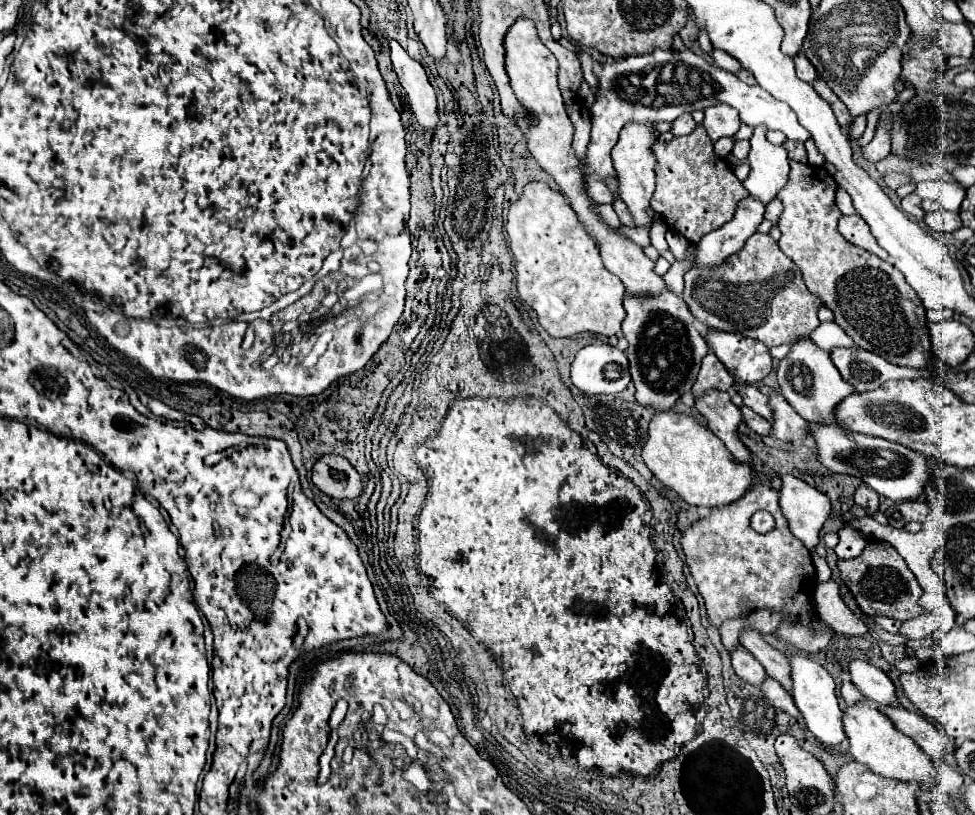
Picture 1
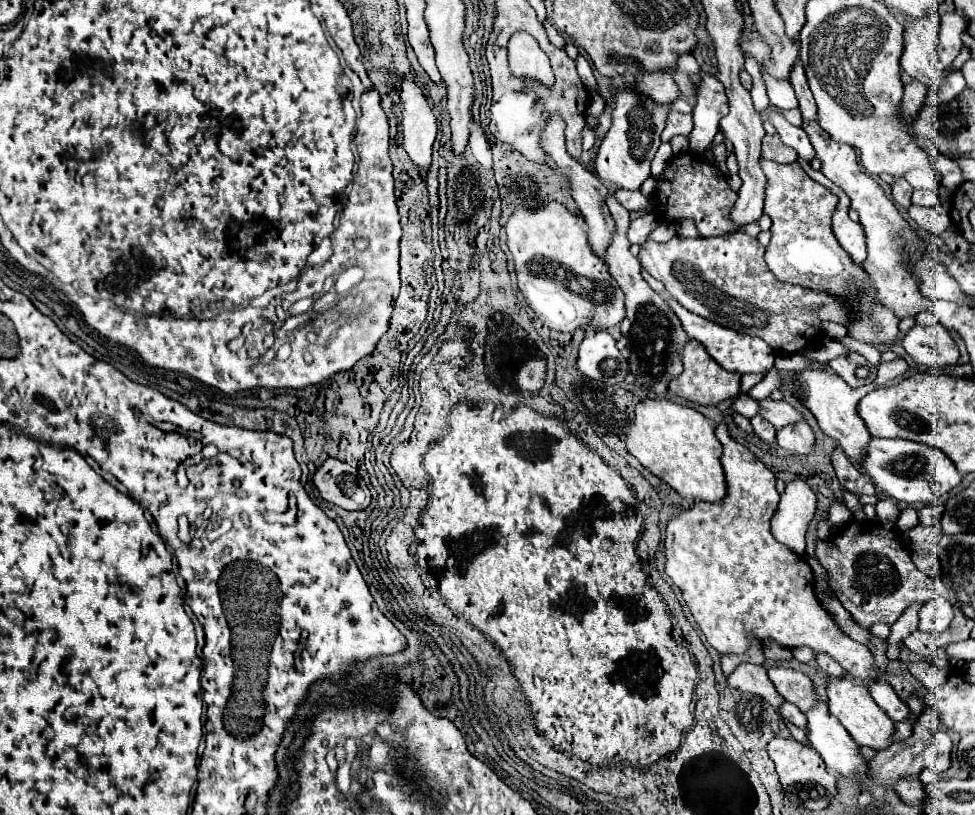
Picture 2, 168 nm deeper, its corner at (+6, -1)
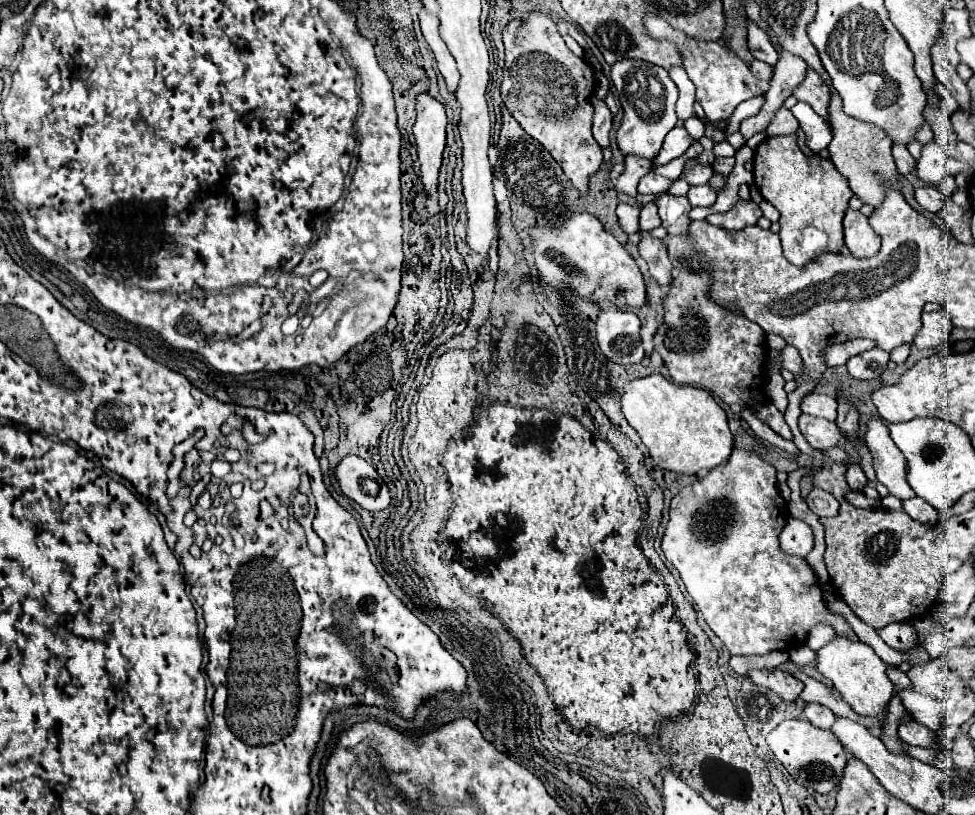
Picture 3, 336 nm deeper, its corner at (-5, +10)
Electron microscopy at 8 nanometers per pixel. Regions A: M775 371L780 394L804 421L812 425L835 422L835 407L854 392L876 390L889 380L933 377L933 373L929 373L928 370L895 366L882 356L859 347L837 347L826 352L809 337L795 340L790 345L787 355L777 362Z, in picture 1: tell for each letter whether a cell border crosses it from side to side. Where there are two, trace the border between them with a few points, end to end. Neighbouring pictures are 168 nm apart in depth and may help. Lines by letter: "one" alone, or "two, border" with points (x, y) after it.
A: two, border (830, 352), (830, 359), (838, 373), (854, 391)

